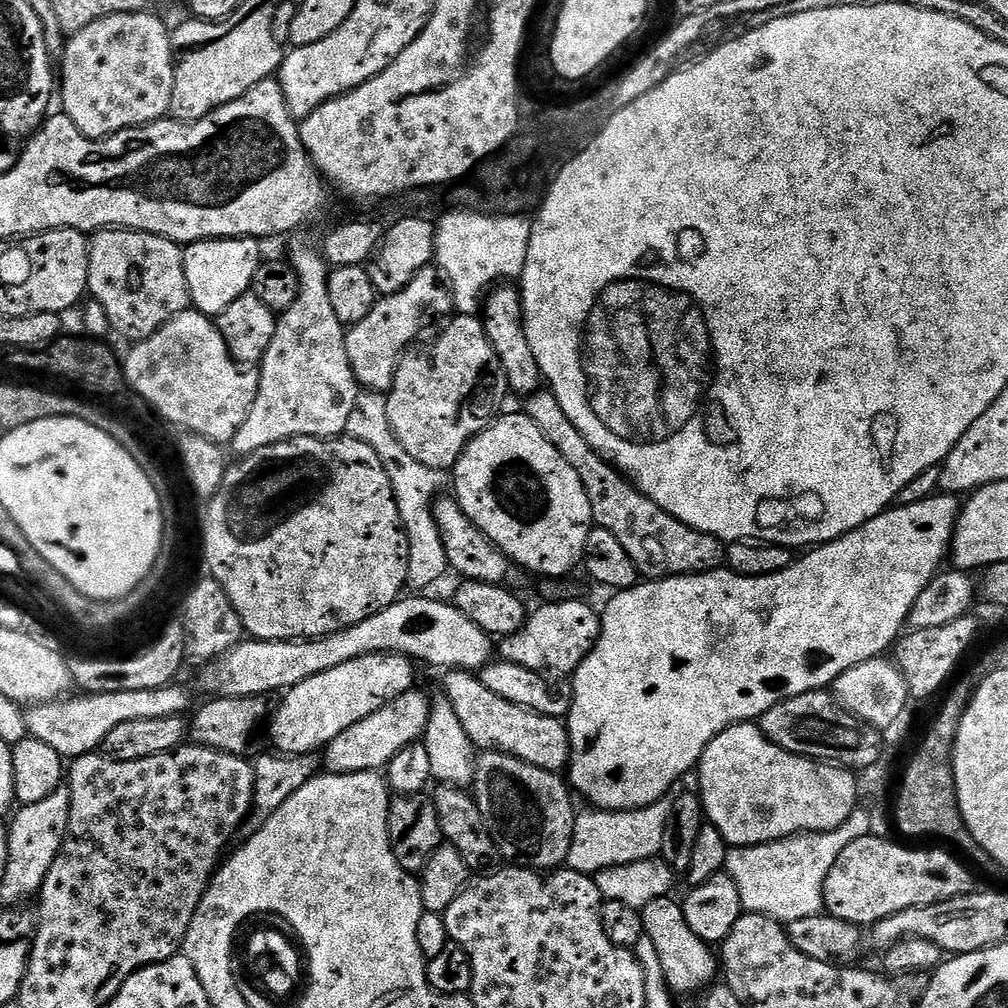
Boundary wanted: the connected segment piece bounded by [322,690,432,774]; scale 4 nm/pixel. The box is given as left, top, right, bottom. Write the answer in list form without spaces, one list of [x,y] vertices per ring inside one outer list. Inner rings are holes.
[[[413,690],[394,698],[392,704],[382,706],[382,710],[374,710],[370,718],[362,718],[362,722],[354,722],[350,730],[342,730],[334,742],[330,742],[322,752],[322,764],[329,772],[350,774],[351,772],[375,772],[387,769],[389,762],[406,746],[417,743],[423,737],[430,710],[429,697],[424,697],[419,690]]]

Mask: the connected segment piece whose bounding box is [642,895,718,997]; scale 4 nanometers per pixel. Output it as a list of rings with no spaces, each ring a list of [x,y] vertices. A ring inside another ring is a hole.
[[[671,895],[654,898],[654,902],[642,909],[644,935],[650,938],[650,942],[654,942],[654,950],[658,950],[658,962],[662,966],[669,992],[677,997],[692,996],[695,992],[703,993],[715,981],[712,980],[715,976],[717,979],[718,956],[706,941],[690,930],[683,903],[679,899],[672,899]]]

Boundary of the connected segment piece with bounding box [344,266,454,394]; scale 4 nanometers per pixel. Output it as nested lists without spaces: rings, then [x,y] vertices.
[[[432,266],[418,270],[418,274],[414,274],[410,286],[402,286],[402,290],[398,290],[398,294],[380,296],[374,310],[370,310],[370,314],[366,314],[366,318],[362,318],[362,322],[351,325],[344,333],[346,358],[350,358],[350,366],[356,375],[357,384],[361,389],[370,392],[386,394],[390,391],[396,373],[396,361],[417,343],[416,335],[427,326],[428,320],[434,319],[435,316],[448,318],[453,315],[453,312],[452,293],[449,292],[448,285],[442,279],[441,273]]]

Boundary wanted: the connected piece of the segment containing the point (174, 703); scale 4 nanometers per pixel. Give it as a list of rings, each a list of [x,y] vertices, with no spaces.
[[[180,682],[154,690],[122,690],[122,694],[93,692],[76,695],[80,696],[69,695],[67,698],[47,700],[45,704],[33,704],[24,714],[29,737],[46,742],[46,746],[54,746],[54,750],[58,750],[58,754],[65,758],[85,756],[97,751],[103,745],[106,734],[122,726],[122,722],[184,716],[193,707],[191,694]]]

